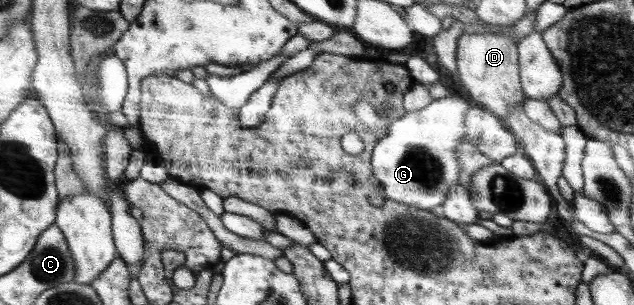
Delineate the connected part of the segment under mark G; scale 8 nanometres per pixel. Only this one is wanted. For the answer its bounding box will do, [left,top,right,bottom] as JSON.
[372,96,472,211]

